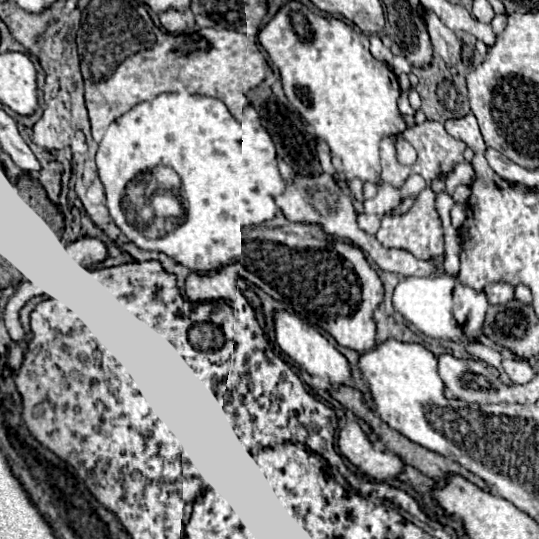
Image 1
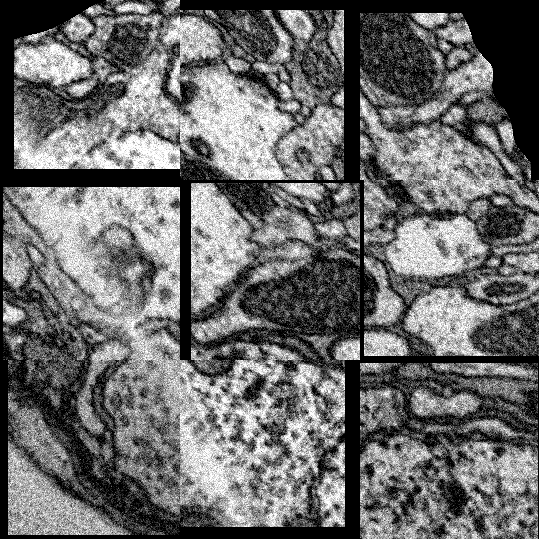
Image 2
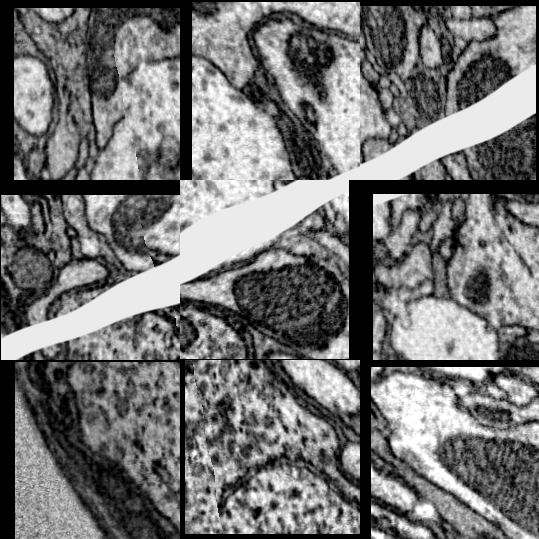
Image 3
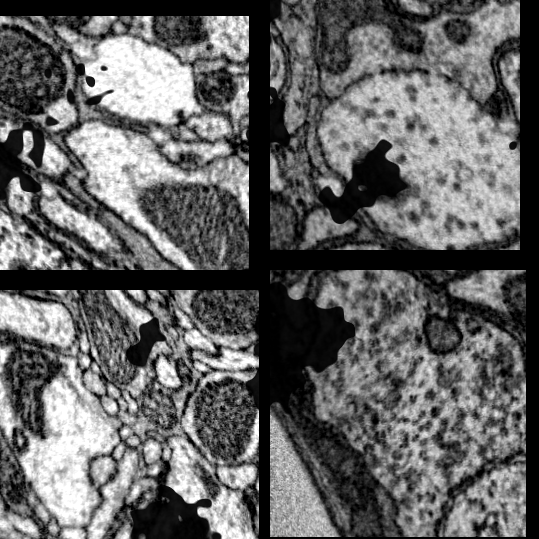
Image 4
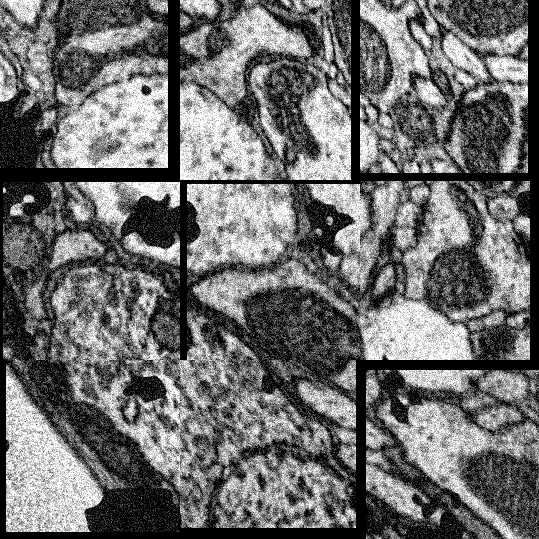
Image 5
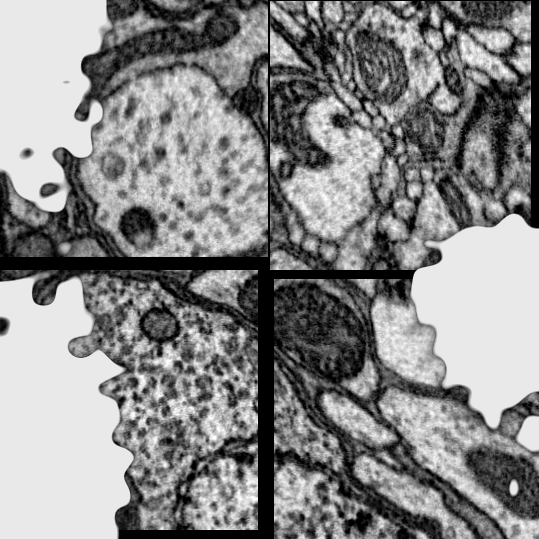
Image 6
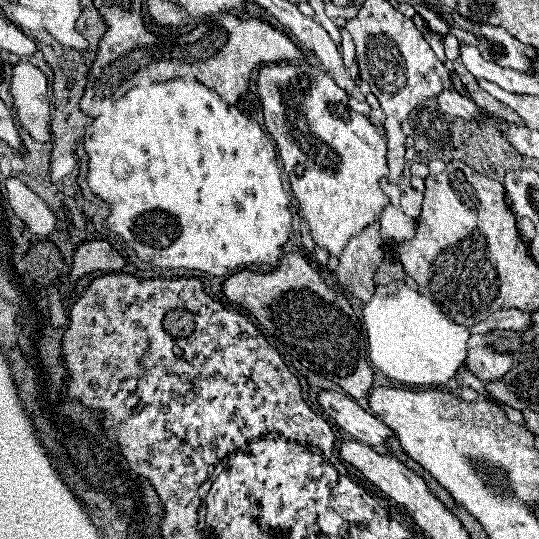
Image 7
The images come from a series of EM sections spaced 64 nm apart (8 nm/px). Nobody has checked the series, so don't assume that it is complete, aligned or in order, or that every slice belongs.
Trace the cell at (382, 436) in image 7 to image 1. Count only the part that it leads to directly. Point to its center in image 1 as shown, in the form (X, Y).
(305, 345)

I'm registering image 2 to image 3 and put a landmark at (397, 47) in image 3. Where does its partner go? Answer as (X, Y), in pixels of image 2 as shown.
(268, 39)

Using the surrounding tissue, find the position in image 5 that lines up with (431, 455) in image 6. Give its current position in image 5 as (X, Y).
(438, 463)

